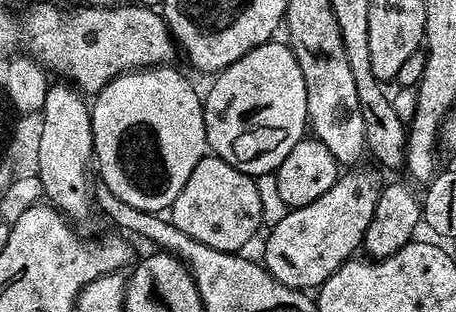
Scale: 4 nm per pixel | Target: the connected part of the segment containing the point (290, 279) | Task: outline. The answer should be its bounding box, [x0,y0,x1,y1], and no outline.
[264,168,383,291]

